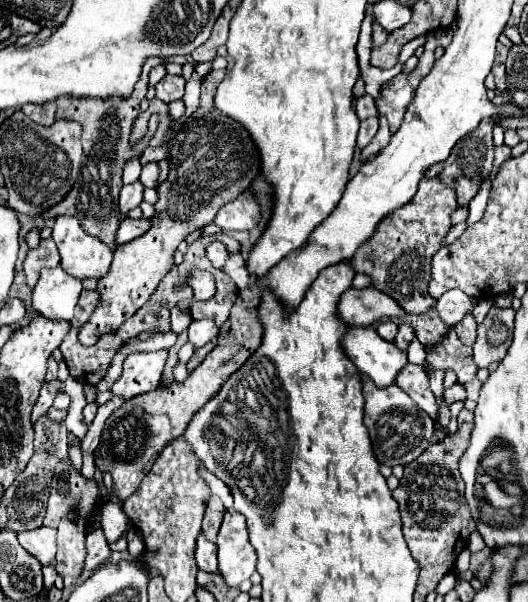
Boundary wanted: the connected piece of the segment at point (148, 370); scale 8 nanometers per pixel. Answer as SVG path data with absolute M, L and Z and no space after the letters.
M167 350L149 354L131 354L125 360L125 372L121 380L113 386L113 394L129 400L139 394L155 390L163 374L165 360L167 360Z

